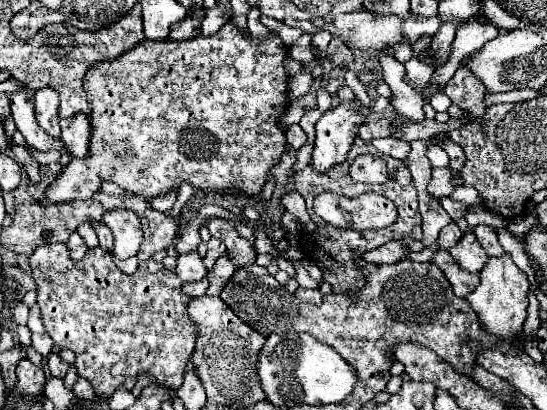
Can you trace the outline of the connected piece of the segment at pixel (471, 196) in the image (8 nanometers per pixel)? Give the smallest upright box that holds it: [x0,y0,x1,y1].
[451,186,481,206]

